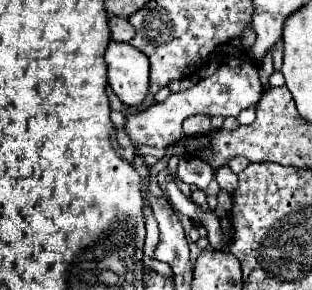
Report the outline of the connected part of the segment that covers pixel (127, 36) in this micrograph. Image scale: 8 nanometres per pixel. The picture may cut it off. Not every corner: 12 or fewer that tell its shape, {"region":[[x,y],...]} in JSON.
{"region":[[111,16],[111,38],[129,42],[135,28],[125,18]]}

